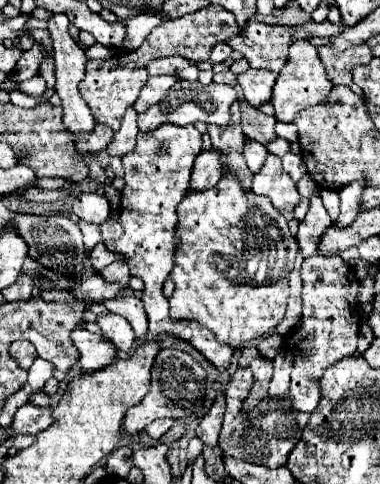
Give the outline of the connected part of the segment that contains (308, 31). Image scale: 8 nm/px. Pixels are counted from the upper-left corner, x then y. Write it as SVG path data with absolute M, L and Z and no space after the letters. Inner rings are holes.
M256 19L248 21L248 25L244 27L244 33L238 33L236 37L228 39L226 43L240 51L250 67L254 69L270 69L270 71L280 71L286 63L286 57L288 57L288 45L298 41L298 39L308 39L308 37L336 37L344 31L344 23L330 23L328 19L322 21L322 23L314 23L314 21L308 21L304 25L298 25L298 27L276 27L276 25L266 25L266 23L260 23Z

